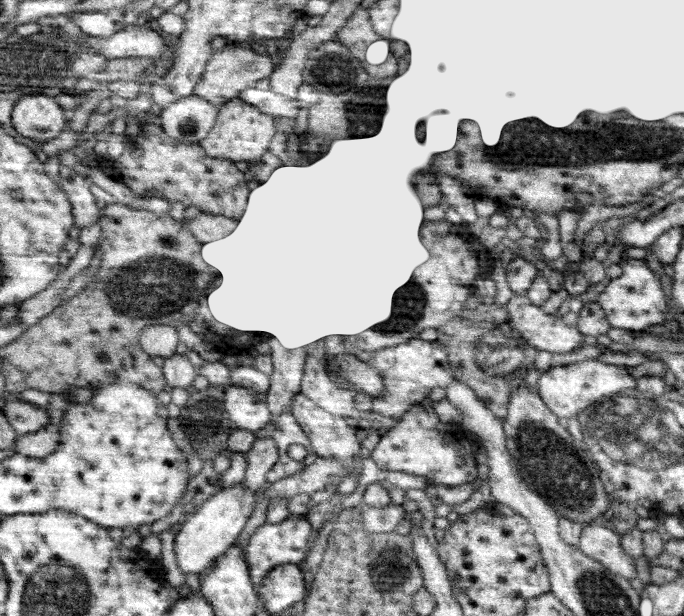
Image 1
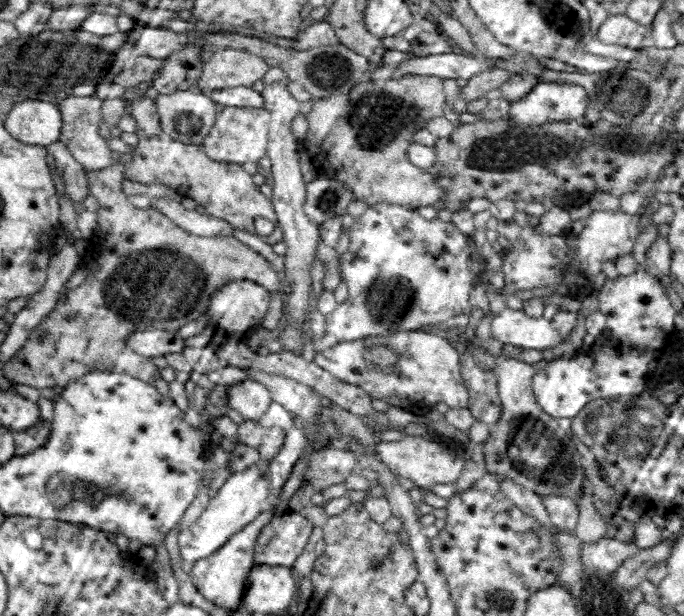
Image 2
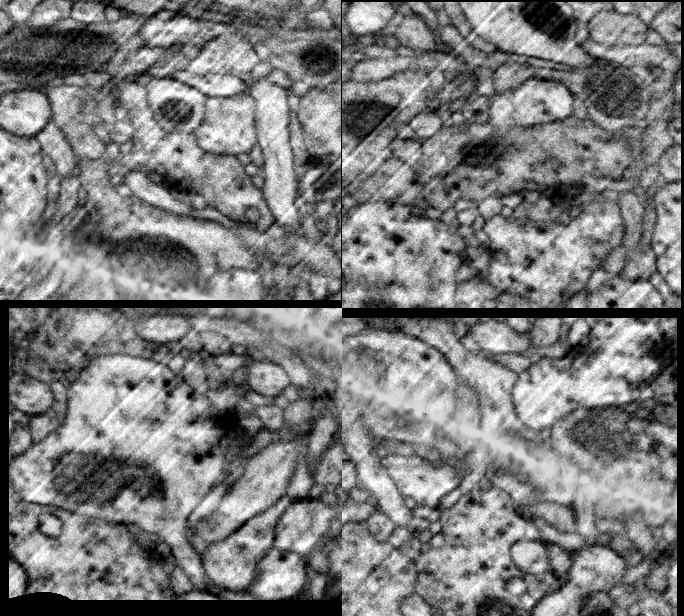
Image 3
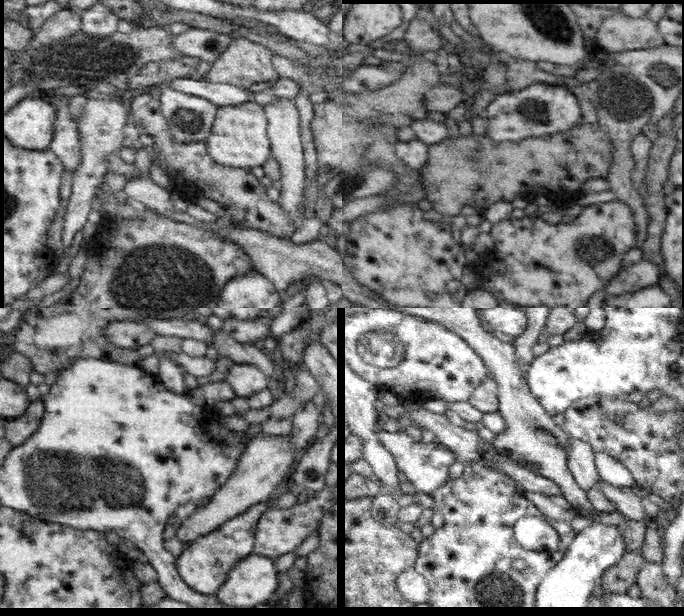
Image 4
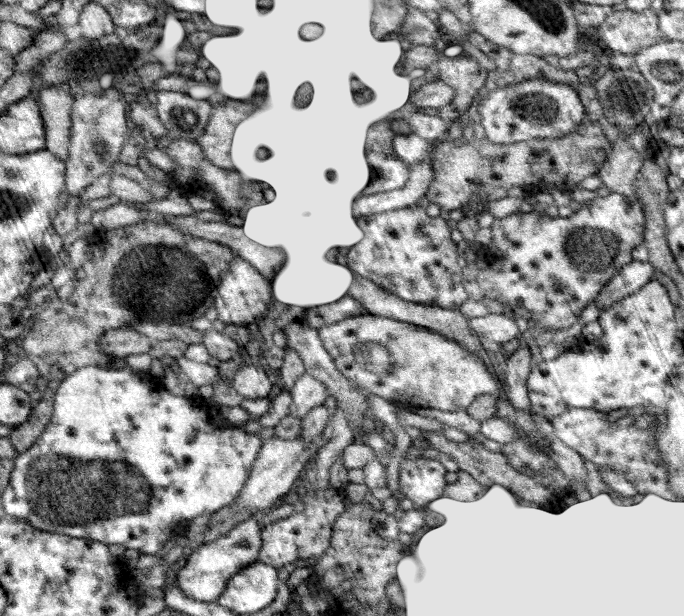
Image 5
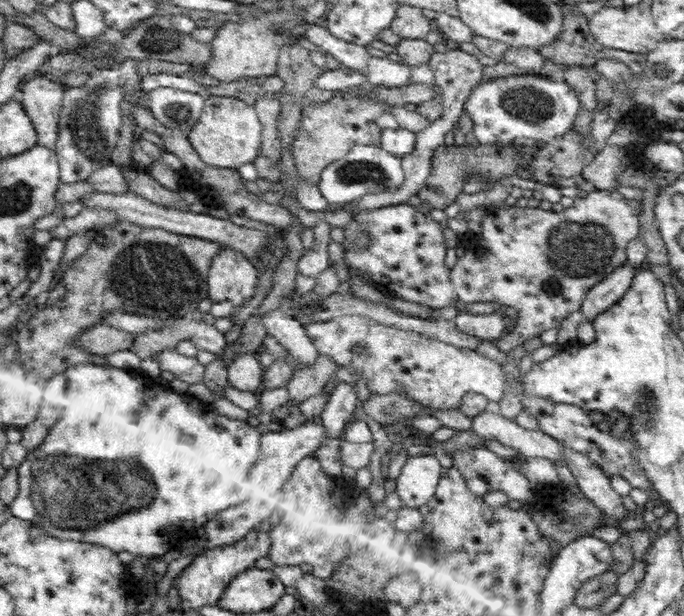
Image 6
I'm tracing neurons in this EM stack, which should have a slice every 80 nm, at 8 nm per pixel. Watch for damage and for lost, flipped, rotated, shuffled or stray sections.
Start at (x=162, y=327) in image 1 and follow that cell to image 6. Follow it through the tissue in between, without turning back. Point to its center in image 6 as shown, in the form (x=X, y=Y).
(x=102, y=339)

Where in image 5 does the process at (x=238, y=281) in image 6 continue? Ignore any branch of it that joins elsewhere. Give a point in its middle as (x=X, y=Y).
(x=244, y=294)

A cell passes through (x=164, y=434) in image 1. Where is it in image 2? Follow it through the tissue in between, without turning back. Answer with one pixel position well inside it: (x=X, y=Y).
(x=122, y=459)

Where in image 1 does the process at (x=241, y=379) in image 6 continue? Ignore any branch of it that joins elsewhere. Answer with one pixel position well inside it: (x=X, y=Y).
(x=249, y=409)

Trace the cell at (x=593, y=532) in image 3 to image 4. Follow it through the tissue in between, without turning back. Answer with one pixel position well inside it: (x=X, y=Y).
(x=581, y=459)

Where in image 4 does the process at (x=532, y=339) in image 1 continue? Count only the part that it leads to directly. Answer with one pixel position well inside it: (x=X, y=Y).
(x=506, y=318)

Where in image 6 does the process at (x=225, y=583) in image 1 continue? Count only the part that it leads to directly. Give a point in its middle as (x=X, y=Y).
(x=202, y=584)

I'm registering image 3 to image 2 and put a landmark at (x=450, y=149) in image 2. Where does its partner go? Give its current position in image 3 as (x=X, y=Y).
(x=438, y=147)

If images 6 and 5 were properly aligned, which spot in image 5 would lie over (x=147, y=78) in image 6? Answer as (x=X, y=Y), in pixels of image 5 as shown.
(x=154, y=81)

